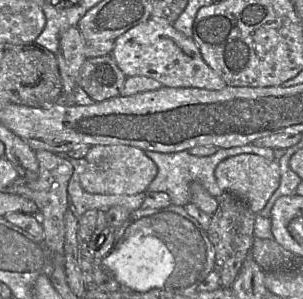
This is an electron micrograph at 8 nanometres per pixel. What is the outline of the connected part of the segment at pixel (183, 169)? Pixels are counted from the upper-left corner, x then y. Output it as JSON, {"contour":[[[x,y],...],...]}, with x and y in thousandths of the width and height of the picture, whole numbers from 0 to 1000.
{"contour":[[[835,482],[766,495],[719,495],[696,522],[640,522],[624,505],[581,512],[525,512],[505,505],[475,505],[479,518],[495,528],[518,555],[518,585],[485,625],[488,642],[545,642],[561,656],[571,686],[611,689],[627,676],[624,619],[650,605],[690,642],[693,652],[716,662],[739,639],[719,622],[706,585],[713,555],[746,528],[789,515],[845,515],[884,535],[904,535],[904,505],[881,492],[848,492]]]}

